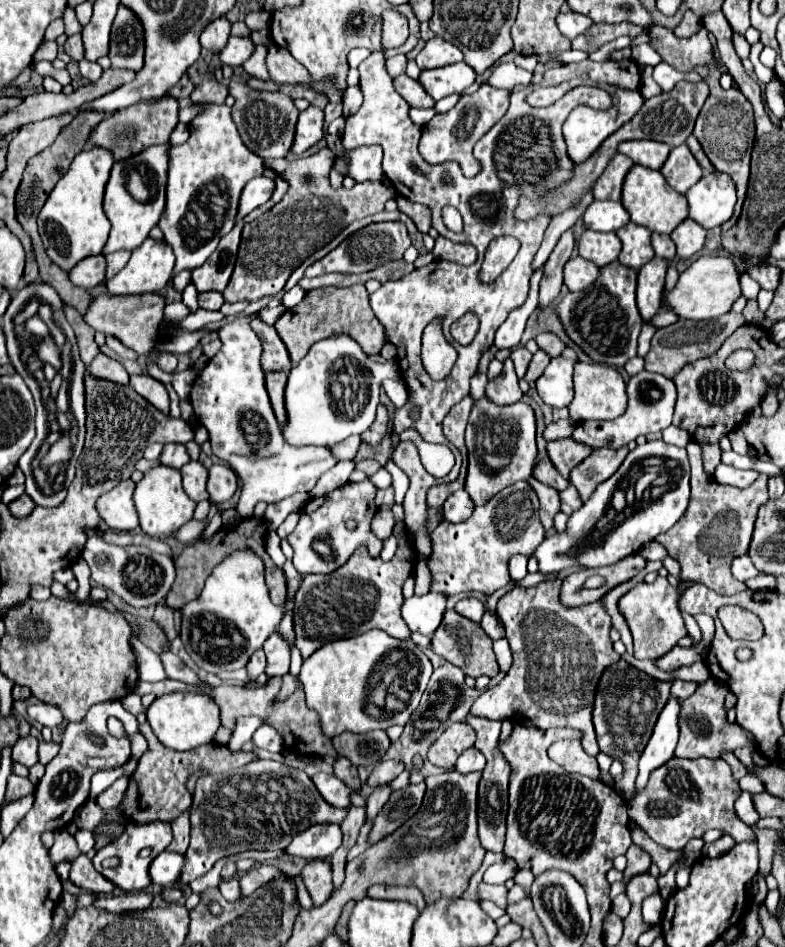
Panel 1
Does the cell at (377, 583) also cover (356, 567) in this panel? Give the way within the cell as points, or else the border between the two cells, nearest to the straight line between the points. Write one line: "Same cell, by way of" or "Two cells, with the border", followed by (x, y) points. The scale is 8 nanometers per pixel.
Same cell, by way of (372, 568)

